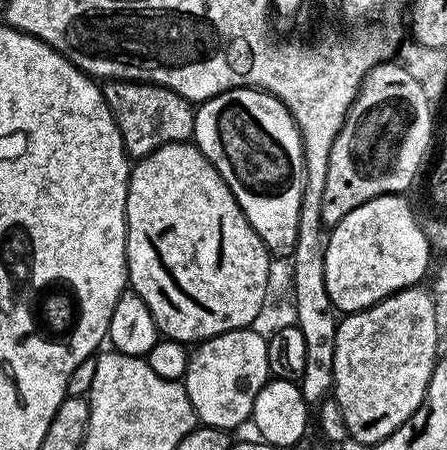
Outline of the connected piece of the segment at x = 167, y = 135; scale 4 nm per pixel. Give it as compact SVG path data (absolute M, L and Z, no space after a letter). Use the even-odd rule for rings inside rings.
M109 80L104 83L103 93L130 159L145 158L161 146L192 139L194 107L171 88L155 86L152 82Z

